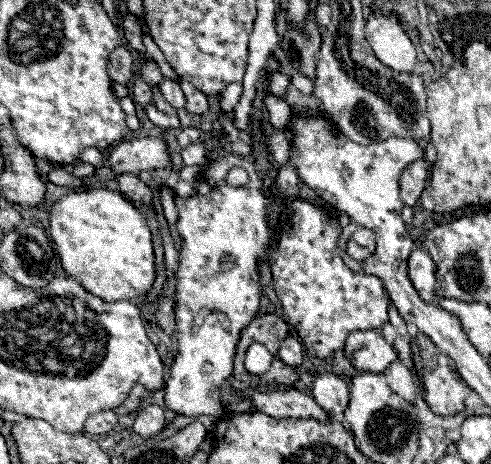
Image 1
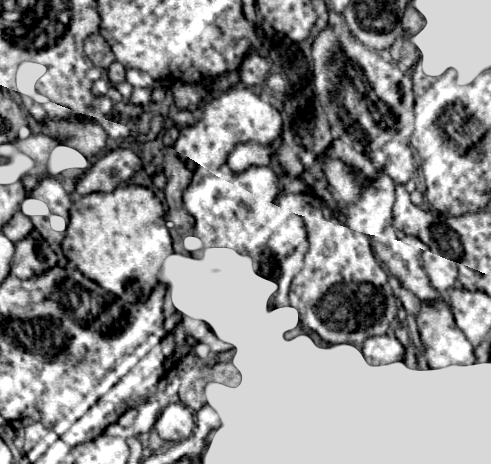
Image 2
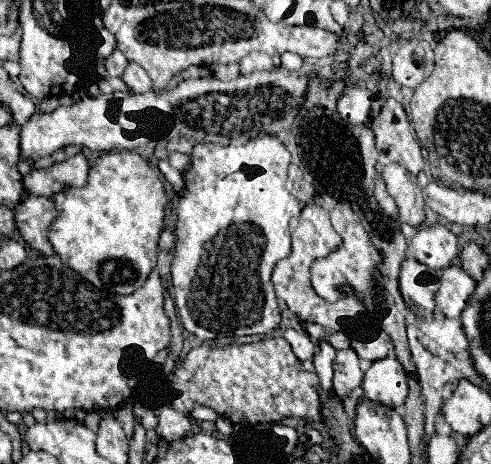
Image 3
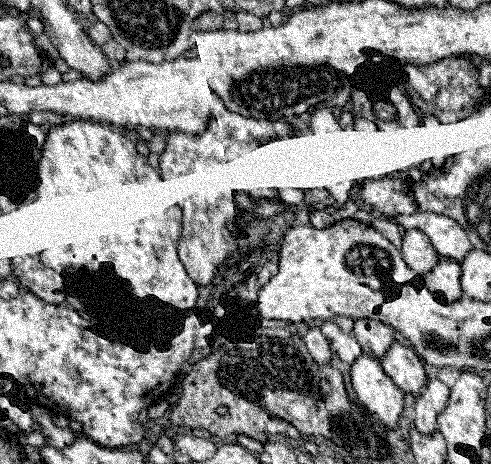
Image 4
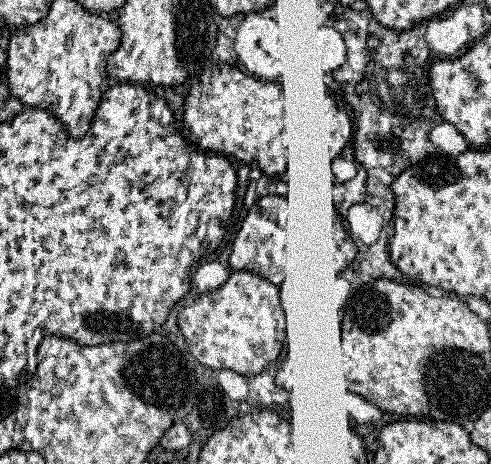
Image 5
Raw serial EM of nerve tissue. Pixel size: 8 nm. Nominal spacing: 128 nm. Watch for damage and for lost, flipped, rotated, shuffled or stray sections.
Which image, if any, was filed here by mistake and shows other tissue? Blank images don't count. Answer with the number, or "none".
5

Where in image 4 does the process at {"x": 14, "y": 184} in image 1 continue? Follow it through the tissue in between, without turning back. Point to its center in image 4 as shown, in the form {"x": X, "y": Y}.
{"x": 45, "y": 284}

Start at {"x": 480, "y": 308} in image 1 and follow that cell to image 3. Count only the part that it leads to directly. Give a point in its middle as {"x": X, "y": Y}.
{"x": 456, "y": 290}

